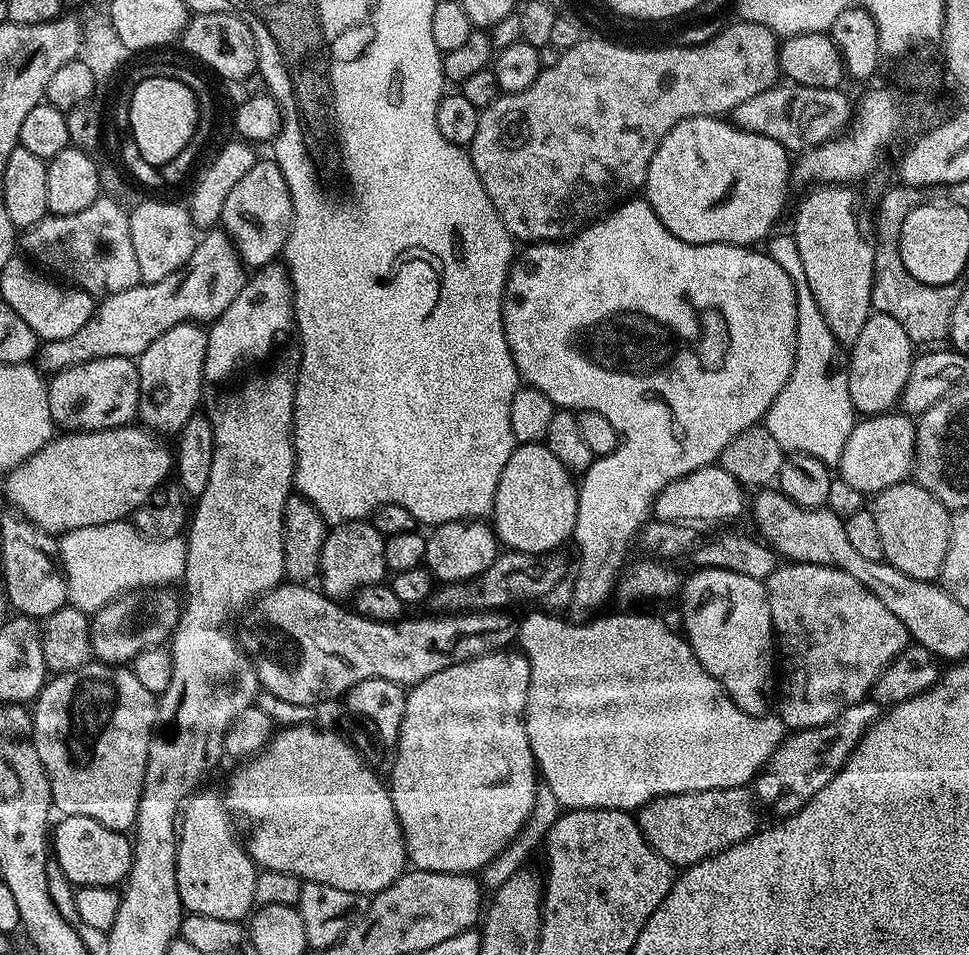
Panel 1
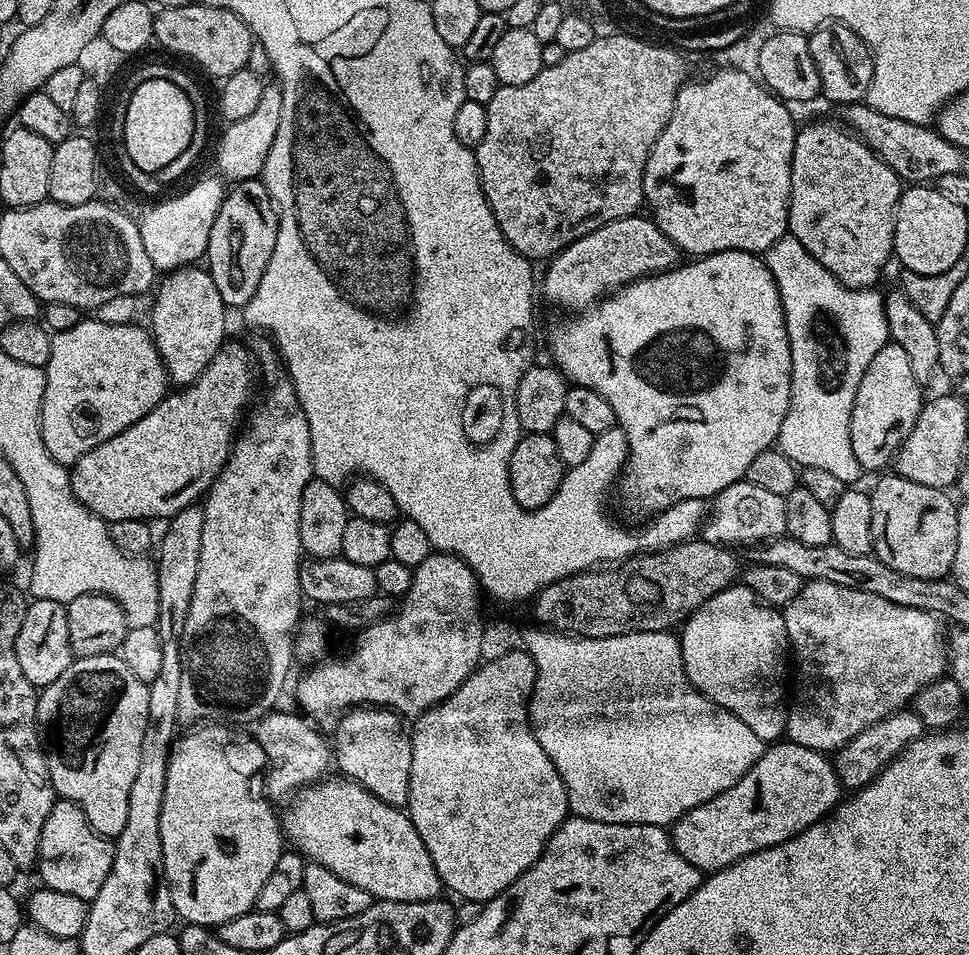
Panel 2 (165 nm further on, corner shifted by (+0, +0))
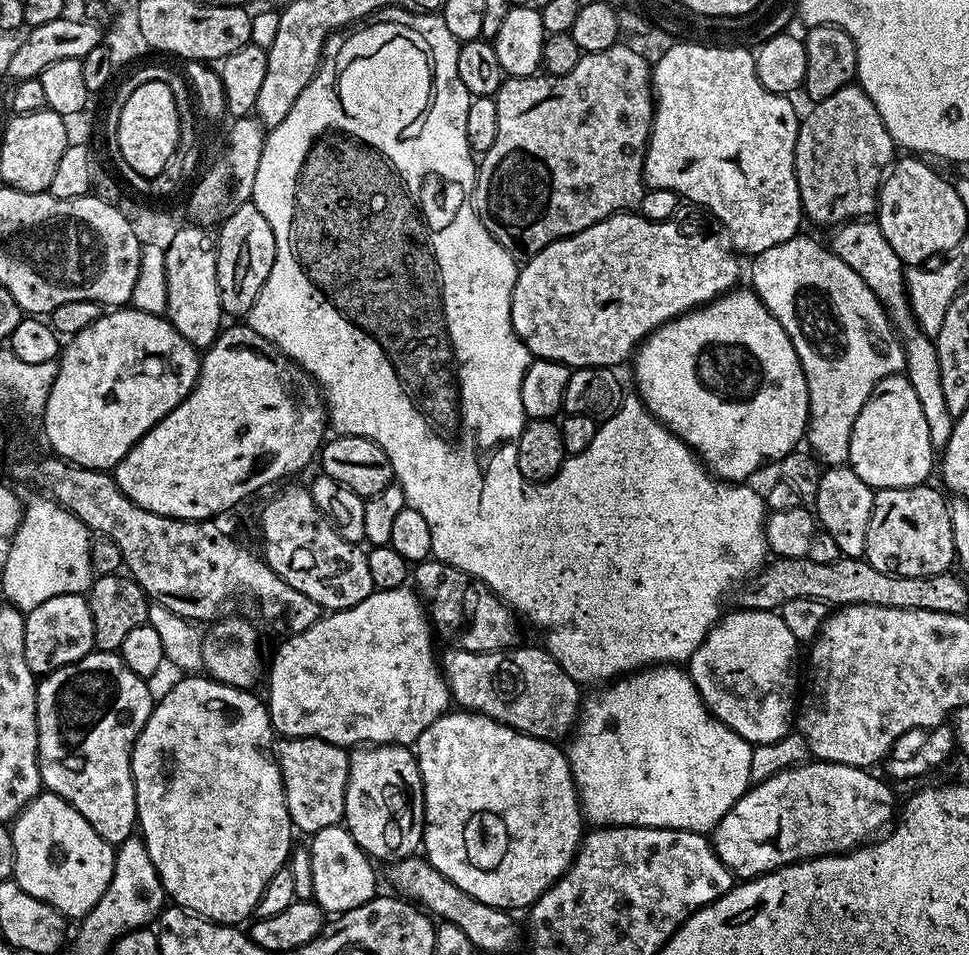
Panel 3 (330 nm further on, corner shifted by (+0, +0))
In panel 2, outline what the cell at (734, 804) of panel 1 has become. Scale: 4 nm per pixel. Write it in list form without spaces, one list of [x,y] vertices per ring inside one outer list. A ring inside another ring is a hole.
[[[776,742],[765,747],[762,758],[758,758],[758,762],[754,762],[751,770],[738,778],[730,790],[722,790],[722,794],[710,798],[710,802],[702,802],[702,806],[694,806],[694,810],[682,814],[682,818],[678,818],[670,828],[672,845],[678,854],[682,854],[682,858],[686,858],[686,862],[690,862],[690,866],[702,874],[711,874],[758,850],[773,848],[802,834],[819,820],[825,819],[841,799],[842,785],[835,763],[825,753],[791,742]]]

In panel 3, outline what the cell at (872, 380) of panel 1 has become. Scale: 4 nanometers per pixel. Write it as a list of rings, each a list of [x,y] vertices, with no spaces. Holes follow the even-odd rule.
[[[897,374],[895,376],[887,376],[878,381],[874,386],[874,390],[870,394],[870,398],[866,398],[866,406],[862,406],[862,410],[858,410],[858,418],[854,418],[854,426],[850,434],[850,448],[847,467],[854,470],[854,474],[858,474],[858,478],[862,478],[862,482],[866,482],[866,486],[872,489],[877,488],[909,488],[910,486],[918,486],[925,483],[929,479],[928,475],[934,472],[934,449],[930,442],[930,429],[926,427],[926,418],[922,415],[922,402],[918,402],[918,394],[914,394],[914,386],[910,386],[907,375]]]

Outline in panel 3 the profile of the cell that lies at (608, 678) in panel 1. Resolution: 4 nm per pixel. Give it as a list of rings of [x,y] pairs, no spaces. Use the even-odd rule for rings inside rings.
[[[653,664],[589,692],[592,693],[583,697],[576,727],[566,744],[576,796],[589,825],[673,828],[708,834],[724,817],[726,810],[730,810],[730,806],[734,806],[734,802],[748,791],[753,779],[753,745],[748,744],[746,738],[734,734],[730,726],[722,723],[704,705],[692,677],[683,667]]]

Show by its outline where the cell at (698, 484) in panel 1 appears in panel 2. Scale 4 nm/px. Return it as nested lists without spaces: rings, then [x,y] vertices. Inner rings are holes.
[[[746,478],[738,483],[731,483],[722,490],[712,502],[710,517],[701,527],[701,539],[712,544],[764,544],[769,540],[781,538],[786,534],[786,508],[784,497],[755,486]]]

